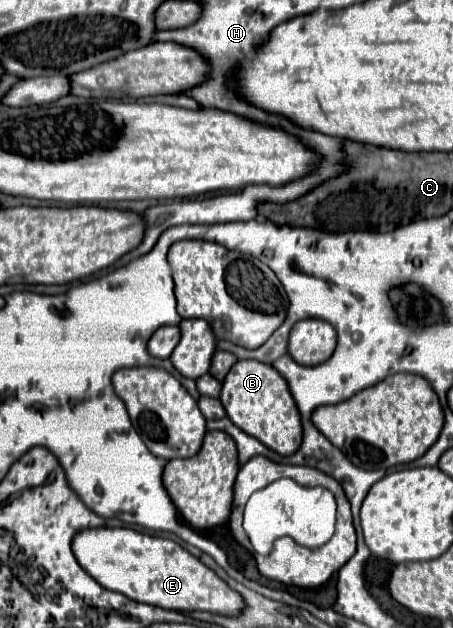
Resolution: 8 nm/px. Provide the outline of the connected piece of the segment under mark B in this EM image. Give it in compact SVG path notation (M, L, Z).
M238 361L224 379L220 401L230 421L244 433L256 437L278 455L294 455L302 443L300 411L288 391L286 379L272 367L260 361Z

